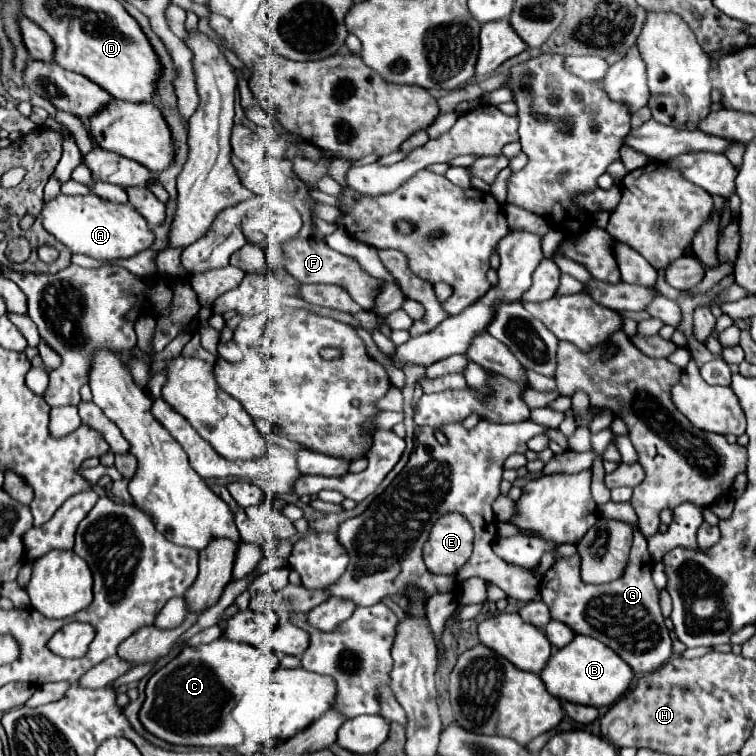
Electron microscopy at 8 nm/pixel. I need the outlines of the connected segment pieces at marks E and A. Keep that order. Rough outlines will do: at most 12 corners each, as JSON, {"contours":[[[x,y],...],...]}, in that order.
{"contours":[[[458,512],[436,520],[424,544],[434,574],[456,572],[474,530]],[[94,192],[44,204],[72,254],[132,258],[154,232],[130,204]]]}

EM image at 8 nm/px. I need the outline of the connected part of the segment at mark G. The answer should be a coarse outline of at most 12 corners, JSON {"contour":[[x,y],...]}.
{"contour":[[646,538],[620,578],[586,584],[556,556],[540,596],[552,620],[646,674],[672,656]]}

